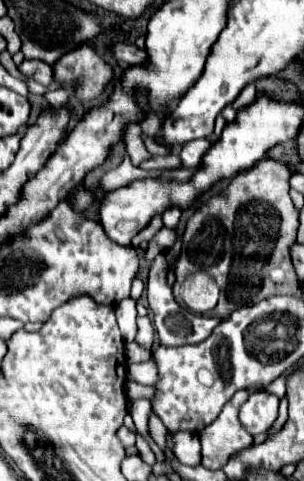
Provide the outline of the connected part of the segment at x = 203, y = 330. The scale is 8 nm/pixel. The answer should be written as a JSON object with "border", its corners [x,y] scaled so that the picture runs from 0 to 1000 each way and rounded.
{"border":[[[516,530],[497,563],[490,563],[490,584],[484,584],[484,622],[490,622],[490,638],[503,647],[503,672],[510,684],[523,692],[523,705],[536,717],[615,717],[615,713],[655,713],[668,705],[681,705],[694,696],[694,688],[720,676],[727,663],[714,659],[674,659],[674,655],[648,655],[609,638],[595,638],[569,613],[563,613],[563,597],[549,593],[549,543],[543,530]]]}

